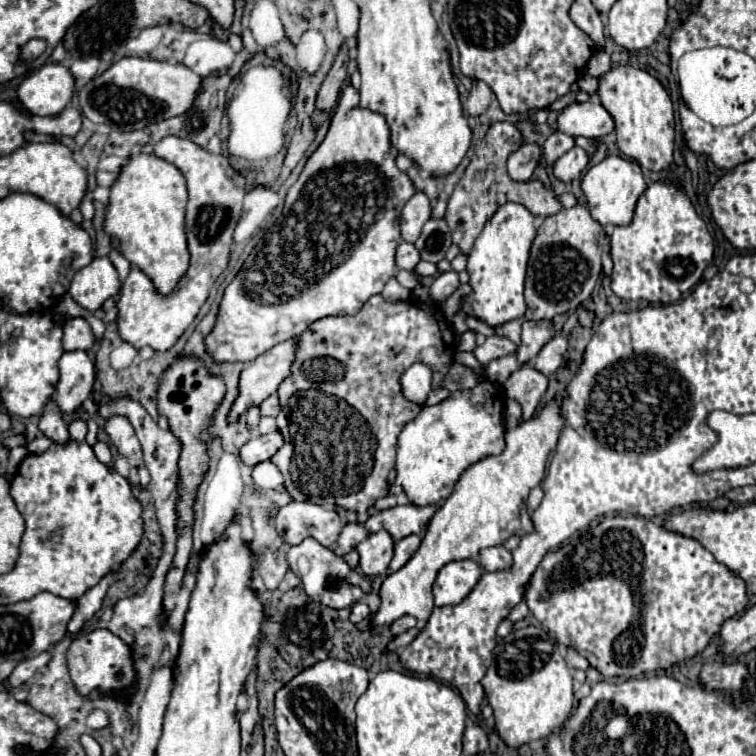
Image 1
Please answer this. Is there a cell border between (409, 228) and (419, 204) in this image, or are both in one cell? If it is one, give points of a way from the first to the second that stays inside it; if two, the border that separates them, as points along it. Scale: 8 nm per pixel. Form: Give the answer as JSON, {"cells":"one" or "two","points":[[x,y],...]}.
{"cells":"one","points":[[420,221]]}

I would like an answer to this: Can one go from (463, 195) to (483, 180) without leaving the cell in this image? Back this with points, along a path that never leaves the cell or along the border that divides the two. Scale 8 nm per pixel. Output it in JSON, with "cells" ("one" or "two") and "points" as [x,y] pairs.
{"cells":"one","points":[[476,192]]}

